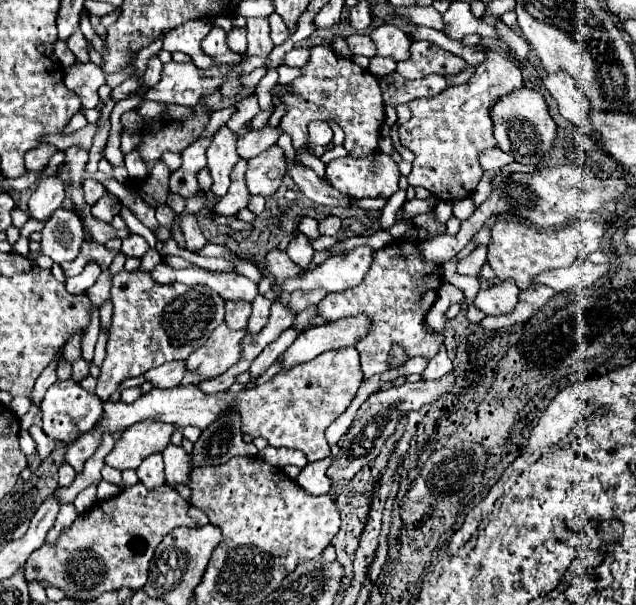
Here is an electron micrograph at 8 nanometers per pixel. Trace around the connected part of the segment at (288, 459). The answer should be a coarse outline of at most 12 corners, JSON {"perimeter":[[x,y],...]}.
{"perimeter":[[267,446],[259,452],[273,466],[295,464],[305,468],[307,458],[299,450]]}

